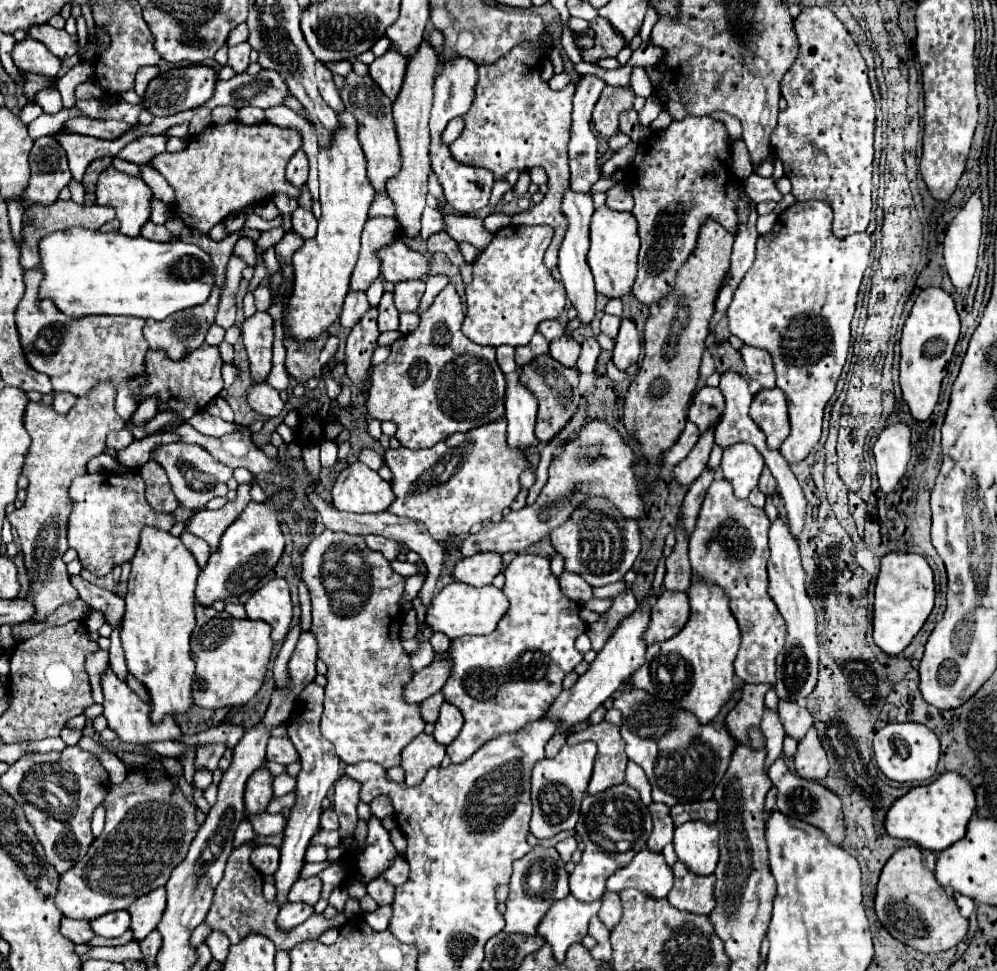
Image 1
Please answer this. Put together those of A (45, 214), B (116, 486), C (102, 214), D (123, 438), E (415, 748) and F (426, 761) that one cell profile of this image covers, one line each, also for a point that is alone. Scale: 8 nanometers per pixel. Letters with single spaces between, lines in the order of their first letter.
A C
B
D
E F

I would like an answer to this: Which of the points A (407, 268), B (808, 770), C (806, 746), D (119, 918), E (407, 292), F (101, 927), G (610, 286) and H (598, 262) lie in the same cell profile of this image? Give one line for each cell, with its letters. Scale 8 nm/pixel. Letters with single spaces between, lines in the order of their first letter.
A
B C
D F
E
G H

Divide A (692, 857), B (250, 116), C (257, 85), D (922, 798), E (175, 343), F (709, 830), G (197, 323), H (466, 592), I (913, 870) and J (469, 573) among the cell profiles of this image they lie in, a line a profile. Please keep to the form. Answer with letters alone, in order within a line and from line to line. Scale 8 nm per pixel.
A F
B
C
D
E G
H
I
J

